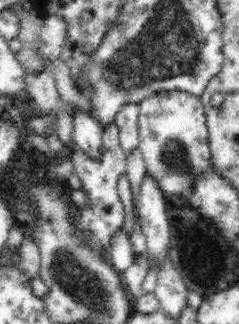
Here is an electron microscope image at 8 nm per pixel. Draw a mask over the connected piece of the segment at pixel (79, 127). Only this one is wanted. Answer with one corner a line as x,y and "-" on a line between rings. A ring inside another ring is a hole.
75,109
72,114
72,140
75,148
82,150
89,158
99,160
103,156
103,127
88,113

